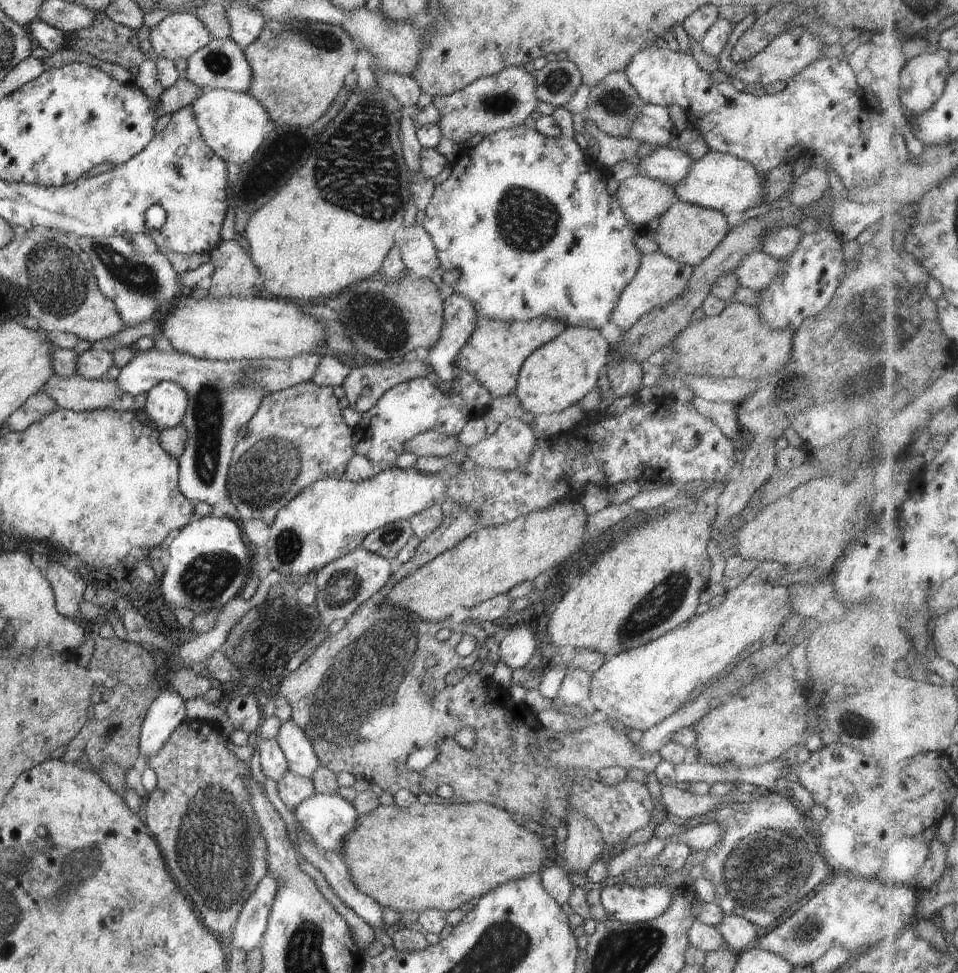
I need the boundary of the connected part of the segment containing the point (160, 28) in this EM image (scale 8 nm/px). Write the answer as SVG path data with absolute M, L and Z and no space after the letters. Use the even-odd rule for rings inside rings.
M188 11L170 13L150 30L151 50L160 58L170 61L188 59L212 42L202 20Z

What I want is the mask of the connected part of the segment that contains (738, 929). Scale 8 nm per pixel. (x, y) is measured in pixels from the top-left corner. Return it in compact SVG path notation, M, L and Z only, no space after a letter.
M726 914L717 930L722 934L727 947L735 953L744 952L752 946L758 936L758 926L754 926L743 917Z

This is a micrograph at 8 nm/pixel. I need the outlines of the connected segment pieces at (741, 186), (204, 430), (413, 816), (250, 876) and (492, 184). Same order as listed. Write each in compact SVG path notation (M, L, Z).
M708 150L699 160L692 162L686 178L674 185L674 190L681 202L718 210L727 216L731 212L745 212L762 203L766 190L766 173L758 172L746 160Z
M172 348L168 352L156 349L137 352L132 362L120 370L116 379L118 388L134 397L150 392L163 381L176 382L186 392L188 405L181 424L186 428L188 440L184 454L178 458L178 487L190 501L214 506L226 498L226 478L232 452L240 439L238 433L256 414L267 395L262 386L250 382L250 378L254 378L254 368L258 370L260 364L252 366L250 359L212 361L194 358Z
M416 803L409 808L400 808L395 804L392 806L380 805L376 808L375 812L372 814L366 814L366 816L360 816L359 826L354 828L354 832L350 832L350 836L346 838L344 842L344 852L341 855L344 864L348 866L350 870L350 878L354 882L357 890L360 890L362 894L374 898L377 904L380 906L389 906L396 912L404 913L411 910L416 912L416 914L421 914L426 910L439 909L444 913L448 914L450 911L454 911L456 908L462 906L470 906L472 902L476 901L478 896L482 894L487 894L490 890L494 890L496 886L504 886L504 884L510 884L514 880L520 880L520 878L526 878L526 876L532 876L532 874L538 874L542 872L543 869L548 866L548 848L540 842L536 834L532 832L526 832L522 826L518 826L514 820L510 820L510 816L504 812L504 810L498 810L494 806L488 806L488 804L448 804L448 806L438 805L437 803L420 804Z
M185 719L170 734L166 744L154 756L146 758L146 766L158 777L157 788L148 793L144 807L146 827L157 843L172 879L187 895L203 924L217 935L232 931L244 904L256 892L262 878L269 875L266 840L250 804L250 790L244 782L251 775L251 764L230 752L228 741L218 724Z
M557 107L552 117L561 130L559 137L548 138L536 129L516 126L516 128L500 130L490 136L485 136L475 148L465 148L452 164L450 177L442 184L436 185L434 196L424 210L426 218L422 222L422 227L432 238L441 268L444 271L458 270L460 272L460 277L454 285L454 293L462 294L464 298L467 297L470 300L470 304L478 312L478 318L481 321L521 322L534 320L538 316L546 316L566 322L567 326L586 327L600 331L604 325L611 322L610 316L616 308L616 302L622 290L625 290L626 286L632 282L632 278L638 274L642 253L634 244L635 227L628 222L616 194L608 193L608 174L604 175L604 166L597 164L597 167L602 169L598 170L594 162L586 162L587 156L575 142L575 132L578 127L574 125L571 113L566 108Z

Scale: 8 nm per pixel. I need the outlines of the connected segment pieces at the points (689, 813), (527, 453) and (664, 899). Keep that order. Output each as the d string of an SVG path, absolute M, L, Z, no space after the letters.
M672 785L663 786L660 796L662 796L662 807L667 813L672 813L688 822L695 816L711 812L720 803L720 800L710 794L692 794Z
M521 419L500 423L496 432L468 447L471 463L493 470L516 470L528 463L535 450L535 433Z
M662 880L644 888L632 887L626 882L604 885L600 889L608 919L630 925L650 922L664 914L672 904L675 891Z

